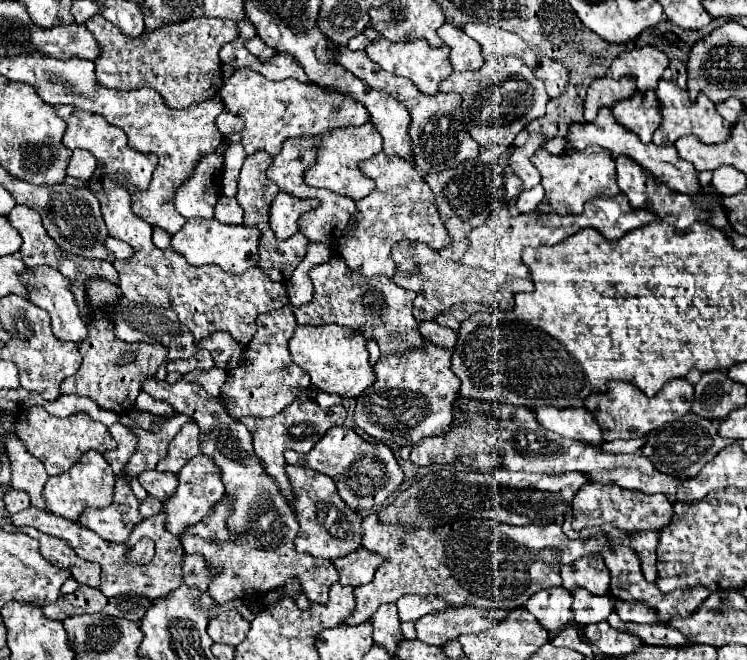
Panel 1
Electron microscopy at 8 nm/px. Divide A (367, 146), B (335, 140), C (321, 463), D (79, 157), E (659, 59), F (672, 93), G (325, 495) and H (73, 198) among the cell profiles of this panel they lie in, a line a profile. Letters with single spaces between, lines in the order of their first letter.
A B
C
D
E
F
G
H

